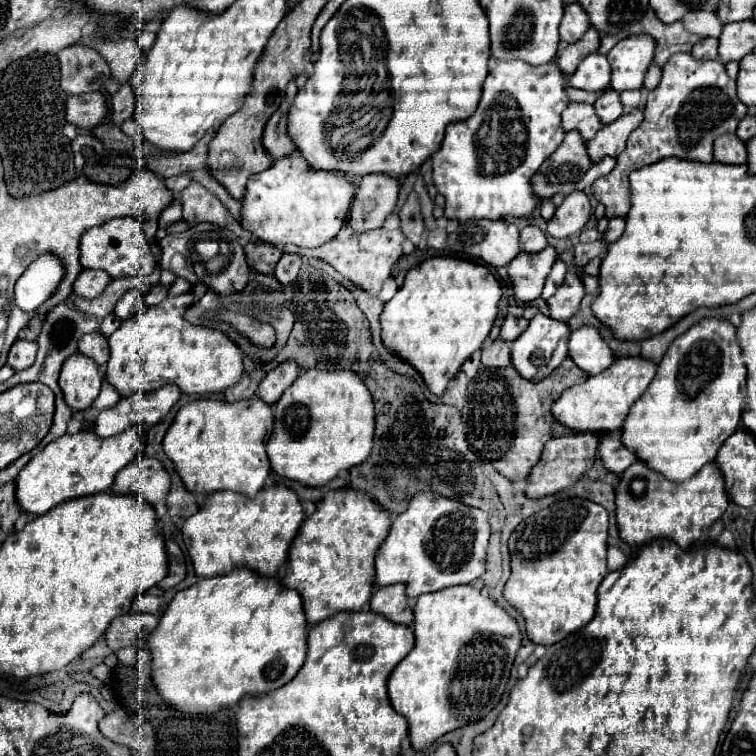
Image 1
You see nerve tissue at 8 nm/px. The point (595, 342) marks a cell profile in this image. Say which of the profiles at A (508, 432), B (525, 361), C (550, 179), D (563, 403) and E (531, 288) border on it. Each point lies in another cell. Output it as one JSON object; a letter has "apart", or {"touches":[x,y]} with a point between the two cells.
{"A":{"touches":[577,366]},"B":{"touches":[567,343]},"C":"apart","D":{"touches":[604,369]},"E":"apart"}

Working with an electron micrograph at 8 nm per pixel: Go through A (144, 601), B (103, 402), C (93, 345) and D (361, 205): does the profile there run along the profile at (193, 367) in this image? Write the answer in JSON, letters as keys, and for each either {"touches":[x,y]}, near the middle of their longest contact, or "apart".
{"A":"apart","B":{"touches":[112,386]},"C":{"touches":[109,353]},"D":"apart"}

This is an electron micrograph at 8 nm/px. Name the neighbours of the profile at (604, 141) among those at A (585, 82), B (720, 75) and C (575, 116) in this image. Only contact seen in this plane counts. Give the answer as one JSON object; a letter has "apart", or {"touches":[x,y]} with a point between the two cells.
{"A":"apart","B":{"touches":[630,133]},"C":{"touches":[595,135]}}

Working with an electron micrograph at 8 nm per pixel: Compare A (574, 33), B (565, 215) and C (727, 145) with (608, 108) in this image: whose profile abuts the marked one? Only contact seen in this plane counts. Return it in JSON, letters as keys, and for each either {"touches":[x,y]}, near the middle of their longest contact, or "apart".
{"A":"apart","B":"apart","C":"apart"}

